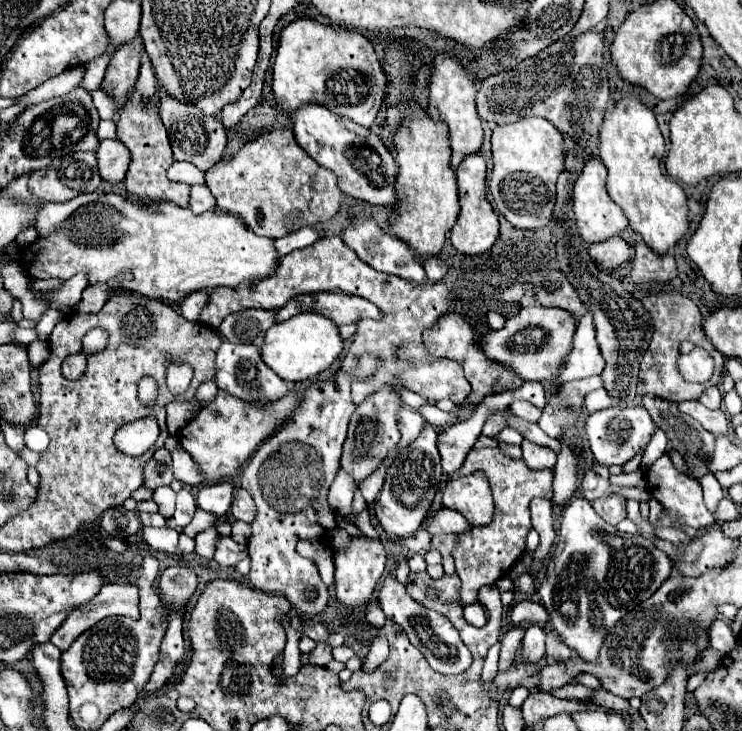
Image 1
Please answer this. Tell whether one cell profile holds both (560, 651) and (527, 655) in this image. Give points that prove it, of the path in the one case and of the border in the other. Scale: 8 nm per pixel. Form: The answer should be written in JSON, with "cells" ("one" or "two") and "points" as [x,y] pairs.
{"cells":"two","points":[[543,626],[546,634],[546,652],[544,663]]}

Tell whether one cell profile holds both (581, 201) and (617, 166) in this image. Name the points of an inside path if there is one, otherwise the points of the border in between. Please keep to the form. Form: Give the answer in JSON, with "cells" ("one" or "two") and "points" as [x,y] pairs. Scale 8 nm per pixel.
{"cells":"two","points":[[599,158],[607,169],[608,193],[612,201],[617,203],[624,212],[629,225]]}

